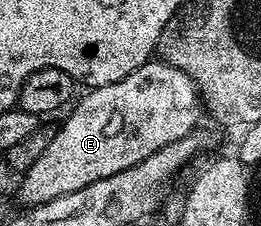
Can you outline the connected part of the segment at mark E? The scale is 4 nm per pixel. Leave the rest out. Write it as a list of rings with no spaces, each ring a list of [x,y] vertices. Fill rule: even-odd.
[[[160,58],[149,60],[131,74],[127,74],[127,78],[111,82],[111,86],[91,88],[84,94],[86,96],[81,101],[78,99],[68,109],[69,117],[62,122],[61,129],[50,135],[47,150],[43,150],[39,159],[20,177],[22,205],[46,204],[51,202],[51,198],[75,194],[75,190],[83,190],[83,186],[99,182],[99,178],[111,178],[111,174],[119,174],[123,170],[133,168],[151,158],[151,154],[163,150],[165,146],[171,146],[185,136],[194,135],[196,128],[193,127],[200,122],[201,116],[203,117],[201,97],[198,96],[197,87],[193,85],[191,78],[187,78],[183,70],[166,64]]]

